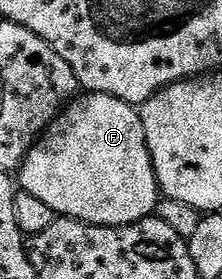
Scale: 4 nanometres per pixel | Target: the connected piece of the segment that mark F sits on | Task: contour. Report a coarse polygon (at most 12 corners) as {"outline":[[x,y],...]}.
{"outline":[[85,92],[18,170],[59,216],[156,212],[139,112]]}

